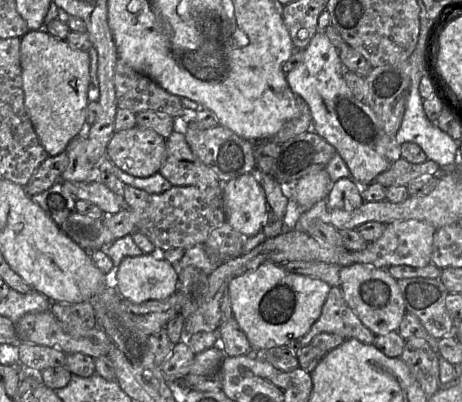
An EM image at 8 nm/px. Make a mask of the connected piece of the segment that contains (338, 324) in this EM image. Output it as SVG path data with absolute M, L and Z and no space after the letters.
M340 287L330 289L320 317L298 341L302 347L307 346L320 333L336 334L345 339L357 339L364 344L373 344L376 337L350 309Z

